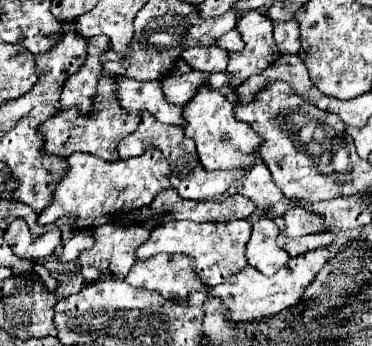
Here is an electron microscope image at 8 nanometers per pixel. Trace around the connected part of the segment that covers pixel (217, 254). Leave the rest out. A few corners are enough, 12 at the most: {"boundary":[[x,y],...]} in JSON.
{"boundary":[[247,220],[155,226],[137,260],[191,256],[203,284],[247,266]]}

